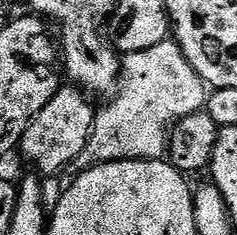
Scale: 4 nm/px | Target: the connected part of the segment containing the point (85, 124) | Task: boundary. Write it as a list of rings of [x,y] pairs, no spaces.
[[[61,86],[57,94],[45,102],[42,110],[27,125],[19,142],[18,151],[23,152],[24,158],[36,168],[32,169],[44,177],[51,176],[54,172],[62,173],[64,168],[82,154],[90,140],[97,108],[91,105],[92,97],[82,87],[71,87],[73,88]]]

